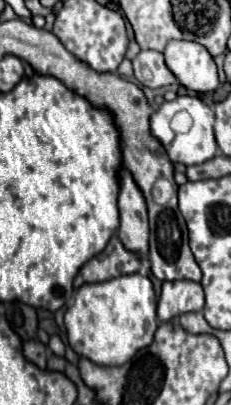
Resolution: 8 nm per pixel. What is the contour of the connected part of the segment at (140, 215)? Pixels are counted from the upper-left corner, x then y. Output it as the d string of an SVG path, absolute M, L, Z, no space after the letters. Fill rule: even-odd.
M127 168L121 170L119 214L121 214L121 226L117 230L119 240L129 252L135 252L135 256L139 256L141 260L147 258L147 244L149 244L147 206L141 190L133 182Z

